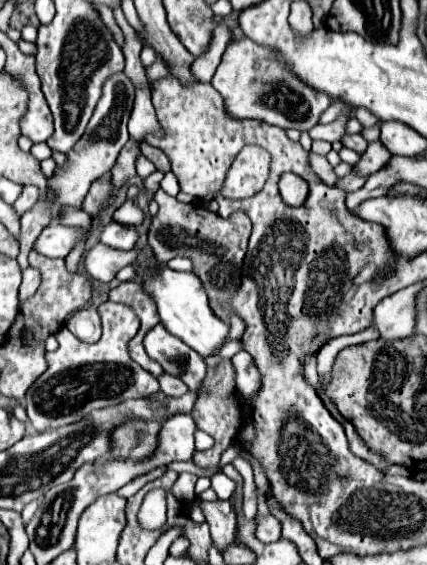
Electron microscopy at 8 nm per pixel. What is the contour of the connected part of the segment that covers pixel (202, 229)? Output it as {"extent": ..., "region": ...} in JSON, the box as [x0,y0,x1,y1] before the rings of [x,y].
{"extent":[149,190,251,340],"region":[[[157,190],[153,200],[159,204],[159,212],[153,216],[153,224],[149,228],[149,244],[155,252],[155,258],[159,262],[169,262],[175,256],[191,258],[193,272],[201,278],[213,312],[229,324],[227,340],[242,338],[245,324],[241,318],[237,318],[237,314],[233,314],[233,308],[229,306],[229,302],[241,286],[241,264],[247,252],[249,234],[251,234],[249,216],[243,212],[237,212],[225,220],[209,212],[207,208],[181,204],[177,198],[165,194],[163,190]]]}

